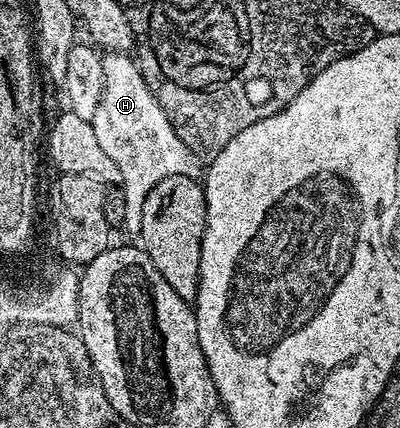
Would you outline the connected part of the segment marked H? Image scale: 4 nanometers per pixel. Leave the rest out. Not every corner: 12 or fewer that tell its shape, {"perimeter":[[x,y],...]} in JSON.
{"perimeter":[[102,57],[92,124],[115,160],[125,230],[143,200],[167,176],[200,179],[141,67]]}

